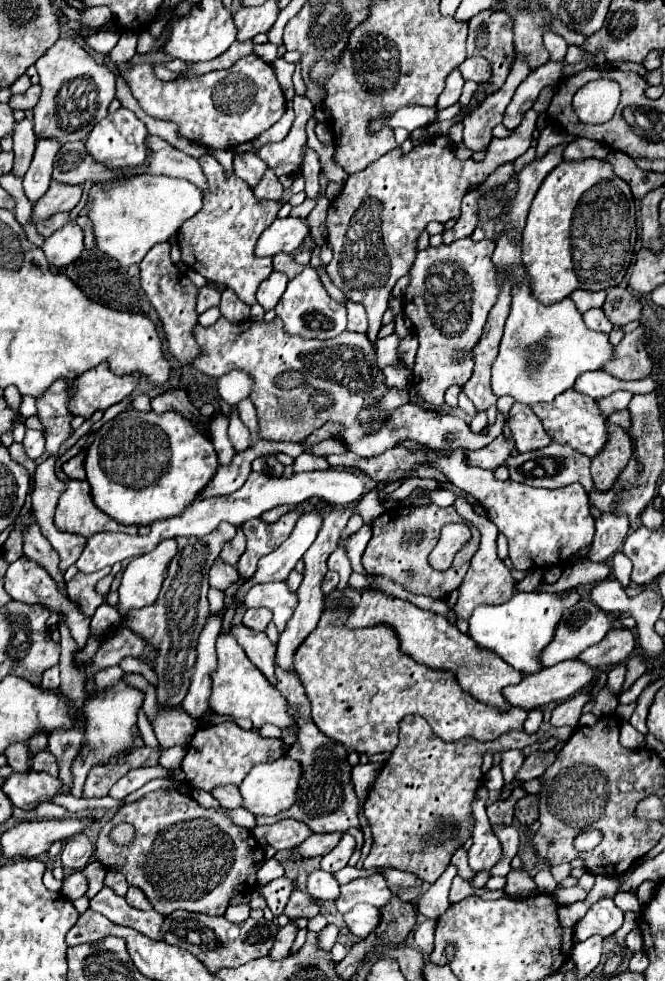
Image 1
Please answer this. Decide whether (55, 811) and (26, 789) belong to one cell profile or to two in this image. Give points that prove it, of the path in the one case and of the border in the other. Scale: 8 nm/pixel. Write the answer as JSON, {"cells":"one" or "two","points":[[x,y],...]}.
{"cells":"two","points":[[14,807],[20,808],[21,810],[28,812],[34,810],[37,806],[40,806],[42,803],[50,802]]}

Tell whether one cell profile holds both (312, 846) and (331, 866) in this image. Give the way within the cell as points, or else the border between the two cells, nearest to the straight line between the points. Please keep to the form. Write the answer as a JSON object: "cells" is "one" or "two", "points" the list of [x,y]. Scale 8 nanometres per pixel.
{"cells":"two","points":[[322,857],[325,856],[325,854],[328,854],[335,846],[337,846],[337,844],[341,841],[341,838],[343,837],[343,833]]}

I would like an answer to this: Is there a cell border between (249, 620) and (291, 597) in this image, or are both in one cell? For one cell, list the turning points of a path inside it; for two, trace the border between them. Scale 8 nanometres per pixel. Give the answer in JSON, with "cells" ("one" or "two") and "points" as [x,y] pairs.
{"cells":"two","points":[[248,609],[262,607],[268,608],[273,613],[272,621]]}

